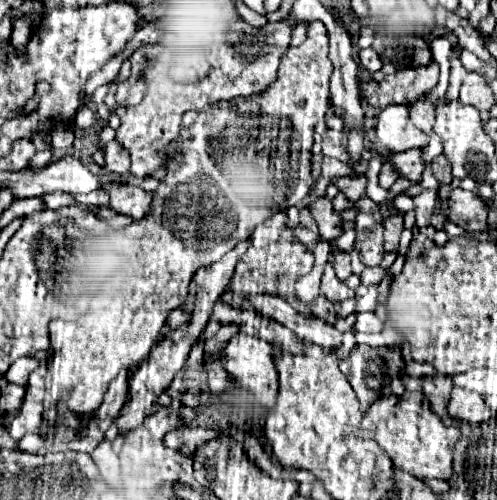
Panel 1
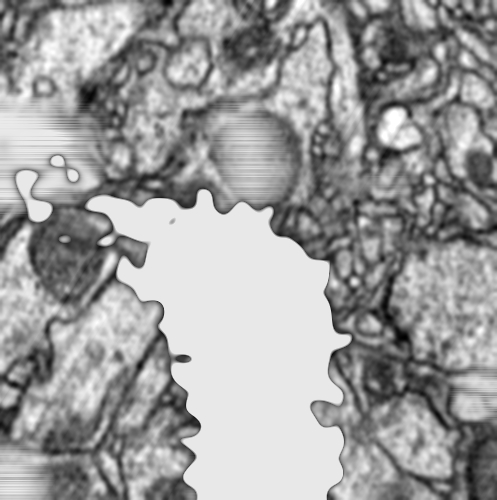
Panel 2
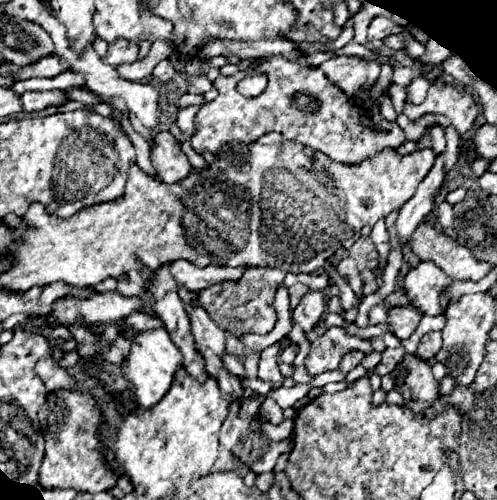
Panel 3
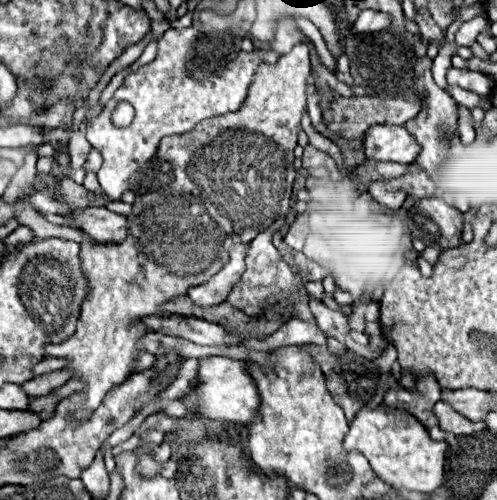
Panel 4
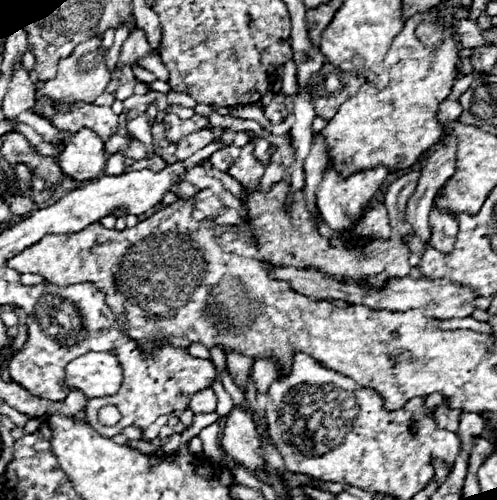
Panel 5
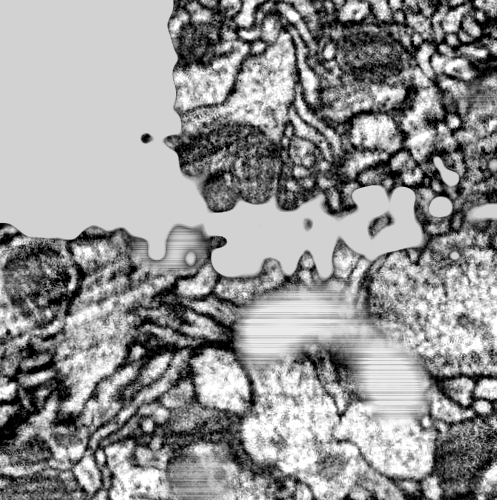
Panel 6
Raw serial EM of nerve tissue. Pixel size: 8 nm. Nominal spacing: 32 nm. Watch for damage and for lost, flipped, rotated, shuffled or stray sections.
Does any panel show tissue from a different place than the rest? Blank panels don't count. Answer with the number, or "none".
none

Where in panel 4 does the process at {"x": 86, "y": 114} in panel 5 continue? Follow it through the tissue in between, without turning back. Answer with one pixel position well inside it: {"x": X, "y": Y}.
{"x": 392, "y": 203}

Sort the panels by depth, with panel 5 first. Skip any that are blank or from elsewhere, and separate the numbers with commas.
5, 2, 1, 3, 6, 4

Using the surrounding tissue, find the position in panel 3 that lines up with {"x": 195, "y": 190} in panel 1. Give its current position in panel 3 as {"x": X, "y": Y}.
{"x": 229, "y": 197}

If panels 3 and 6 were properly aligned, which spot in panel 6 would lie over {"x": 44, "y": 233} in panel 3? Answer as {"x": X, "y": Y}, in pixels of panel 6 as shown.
{"x": 56, "y": 357}

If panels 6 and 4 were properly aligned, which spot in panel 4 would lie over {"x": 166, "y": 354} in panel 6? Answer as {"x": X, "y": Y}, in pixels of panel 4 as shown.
{"x": 177, "y": 362}

